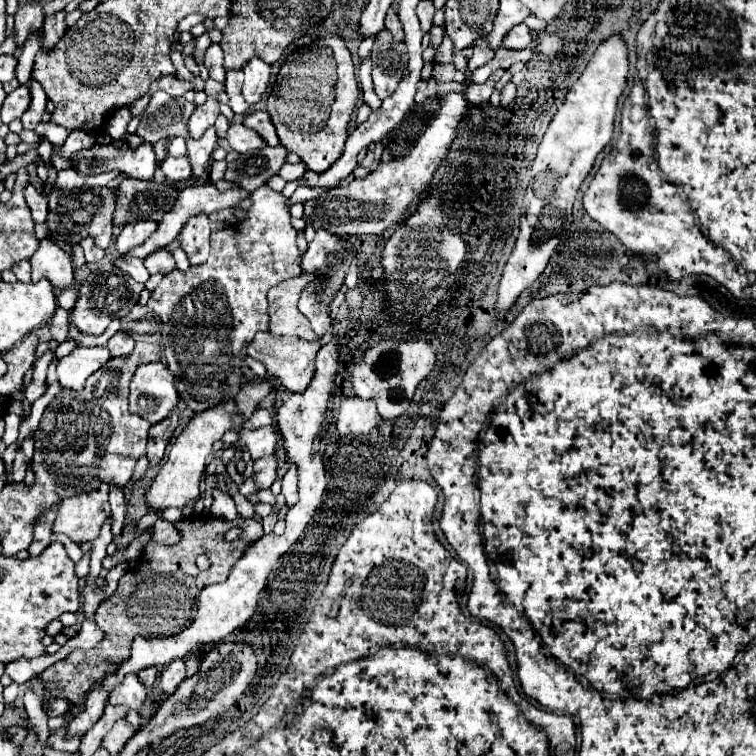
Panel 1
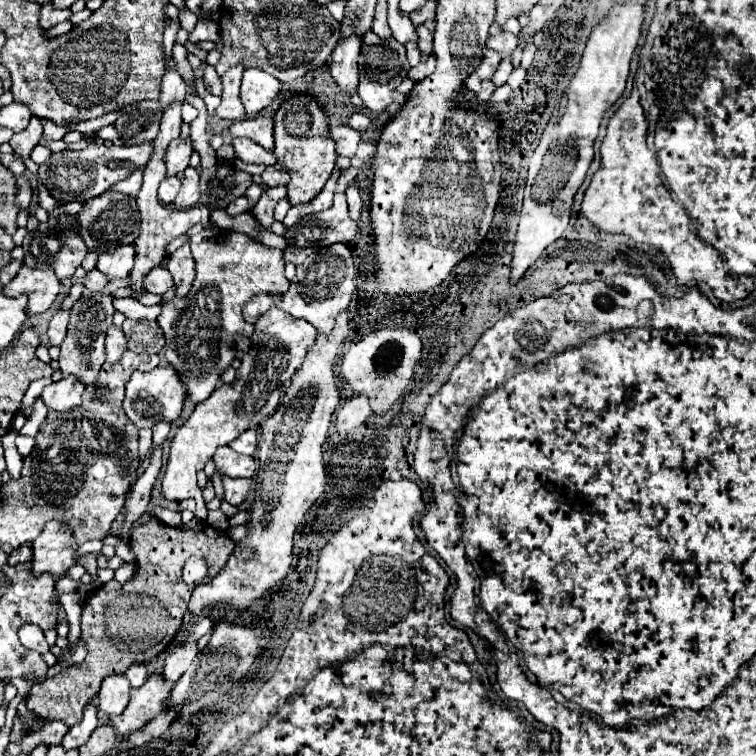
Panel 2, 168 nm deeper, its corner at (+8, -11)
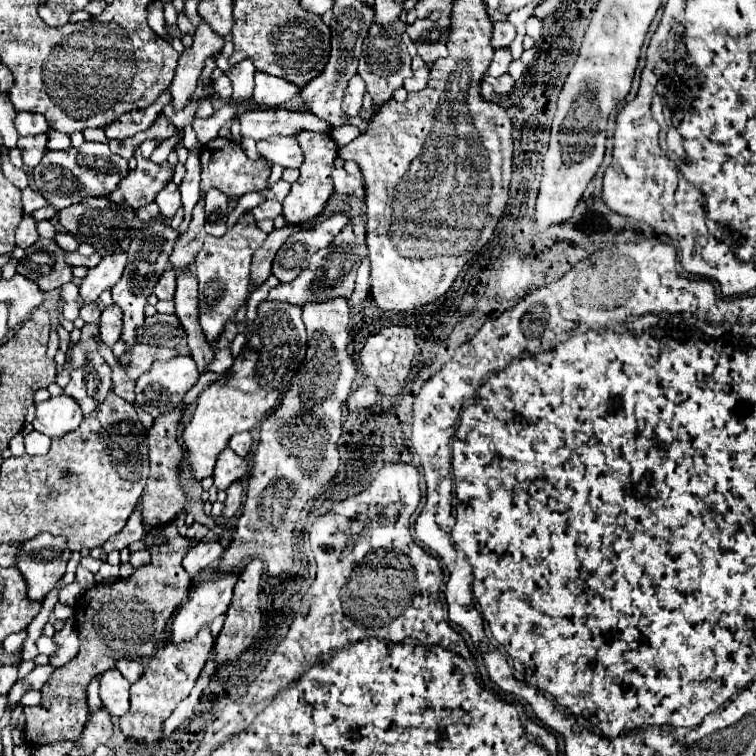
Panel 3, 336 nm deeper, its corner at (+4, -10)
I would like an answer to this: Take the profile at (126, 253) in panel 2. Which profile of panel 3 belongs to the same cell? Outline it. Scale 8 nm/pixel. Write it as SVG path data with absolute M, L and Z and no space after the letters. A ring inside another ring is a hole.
M126 253L106 255L98 267L90 269L80 283L80 297L84 303L94 303L104 289L112 289L126 267Z

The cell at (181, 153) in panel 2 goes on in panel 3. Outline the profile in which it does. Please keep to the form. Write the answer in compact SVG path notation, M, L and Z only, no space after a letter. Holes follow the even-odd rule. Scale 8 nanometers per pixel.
M139 147L135 149L134 156L137 160L136 171L130 171L126 179L122 179L118 189L110 193L110 199L114 199L114 203L122 203L122 207L130 209L152 203L158 191L164 189L174 175L168 163L156 165L151 160L144 159Z

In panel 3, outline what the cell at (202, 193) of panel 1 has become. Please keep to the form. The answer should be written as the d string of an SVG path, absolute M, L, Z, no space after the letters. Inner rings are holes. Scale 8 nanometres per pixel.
M276 199L274 201L266 201L266 203L258 205L258 207L254 207L250 213L254 215L256 221L258 219L276 219L282 213L282 203L276 201Z

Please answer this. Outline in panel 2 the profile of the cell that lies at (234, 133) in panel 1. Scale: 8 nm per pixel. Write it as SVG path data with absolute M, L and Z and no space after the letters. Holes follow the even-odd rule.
M234 138L234 140L232 140L232 148L234 148L236 156L238 156L242 162L266 164L266 166L276 164L274 154L272 154L272 152L266 152L262 146L258 146L256 142L252 142L250 138Z

